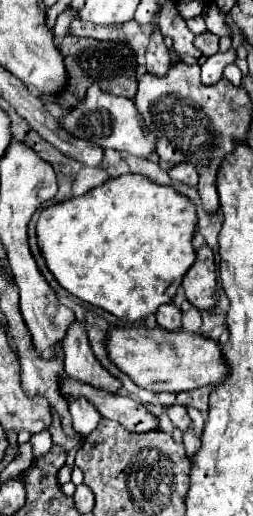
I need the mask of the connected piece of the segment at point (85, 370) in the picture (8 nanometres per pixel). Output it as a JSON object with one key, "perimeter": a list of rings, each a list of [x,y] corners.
{"perimeter":[[[75,321],[73,327],[69,327],[63,351],[65,351],[65,373],[69,379],[105,389],[109,393],[117,393],[121,389],[121,381],[109,375],[97,363],[97,359],[93,359],[93,351],[89,351],[89,343],[85,339],[85,327],[81,323]]]}

